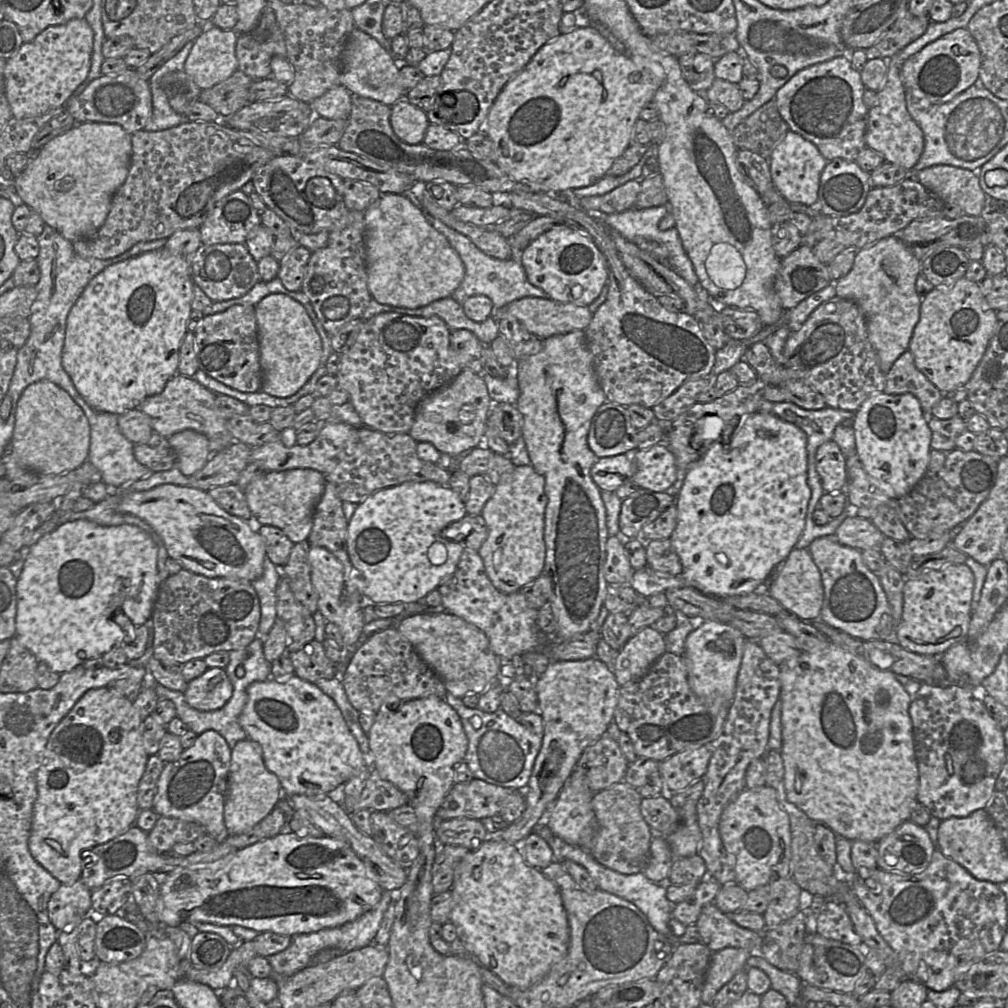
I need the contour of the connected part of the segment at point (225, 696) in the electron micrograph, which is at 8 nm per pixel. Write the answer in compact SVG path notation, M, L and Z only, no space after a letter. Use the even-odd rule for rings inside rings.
M208 668L201 676L188 683L184 692L187 703L200 711L224 707L233 694L233 685L223 668Z

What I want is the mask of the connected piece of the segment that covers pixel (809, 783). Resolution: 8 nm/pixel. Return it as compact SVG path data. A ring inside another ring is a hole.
M830 643L826 648L815 653L803 652L797 658L790 658L778 665L780 672L781 700L781 757L784 765L784 788L787 799L802 810L811 820L822 823L837 836L848 840L879 842L903 822L910 820L914 805L918 802L919 770L913 738L913 724L909 714L911 696L890 670L880 670L861 656L851 653L840 646Z

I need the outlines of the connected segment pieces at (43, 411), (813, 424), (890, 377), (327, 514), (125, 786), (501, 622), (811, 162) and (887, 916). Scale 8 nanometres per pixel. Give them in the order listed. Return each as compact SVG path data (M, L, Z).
M48 380L27 386L17 401L10 450L19 465L42 475L71 471L88 460L90 424L67 391Z
M792 402L774 403L772 413L780 419L798 426L805 432L807 435L808 464L809 459L814 459L815 461L816 452L819 446L833 439L834 430L838 425L852 422L853 426L853 415L855 414L855 412L834 409L829 406L819 410L808 410L799 407Z
M907 349L893 363L886 375L883 392L891 395L913 394L923 412L930 416L932 408L944 394L915 366L912 353Z
M327 480L324 492L318 502L311 533L307 539L311 546L324 547L333 553L344 566L344 586L353 567L347 546L349 520L343 510L335 484Z
M108 685L88 690L60 721L48 739L42 764L36 773L37 798L33 806L28 848L32 857L63 885L72 885L80 879L83 851L105 844L125 833L132 825L136 825L136 818L140 811L137 804L137 791L149 759L149 754L143 745L143 722L133 702L125 698L113 685Z
M465 547L456 571L437 589L441 594L442 607L482 630L489 639L492 651L504 663L509 663L516 655L534 650L544 650L551 661L583 660L596 656L597 645L601 639L600 629L590 629L566 641L546 636L537 624L538 610L530 606L521 590L511 594L497 590L476 550Z
M789 130L775 146L768 160L774 188L786 201L816 206L820 176L828 161L812 142Z
M938 848L922 872L891 873L860 868L851 887L872 916L880 935L897 953L905 978L922 983L929 990L941 992L954 986L974 963L1000 948L1007 930L1007 900L998 885L974 878Z

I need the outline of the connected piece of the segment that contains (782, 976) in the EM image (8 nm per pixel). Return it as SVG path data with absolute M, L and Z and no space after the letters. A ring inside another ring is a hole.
M752 954L746 962L746 967L756 967L763 970L771 981L771 988L785 996L789 1005L804 1004L800 998L804 983L796 974L776 968L760 954Z

